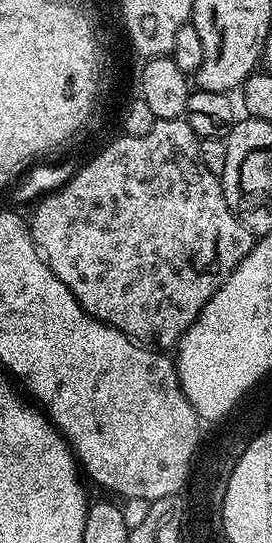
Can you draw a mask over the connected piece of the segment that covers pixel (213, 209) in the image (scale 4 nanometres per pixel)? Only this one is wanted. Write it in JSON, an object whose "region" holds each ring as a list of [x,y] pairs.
{"region":[[[160,119],[147,131],[147,135],[139,135],[138,138],[121,140],[121,144],[116,143],[108,153],[102,157],[94,157],[84,162],[76,170],[76,173],[61,189],[52,193],[47,193],[32,206],[33,218],[28,218],[27,224],[30,233],[33,234],[33,241],[37,244],[37,251],[42,259],[63,279],[63,283],[75,295],[75,299],[85,308],[95,319],[115,327],[121,333],[126,333],[134,341],[140,341],[141,344],[150,346],[158,351],[169,351],[176,346],[182,335],[195,323],[199,311],[223,287],[223,283],[233,272],[235,267],[248,253],[253,250],[255,244],[255,234],[241,222],[227,207],[227,199],[221,190],[220,176],[211,171],[203,163],[199,155],[200,140],[196,131],[183,119],[169,119],[162,121]]]}

